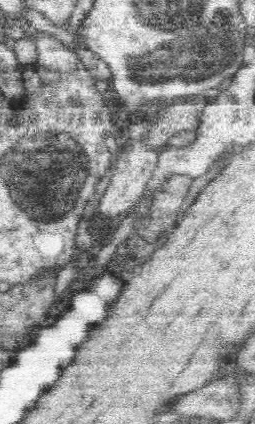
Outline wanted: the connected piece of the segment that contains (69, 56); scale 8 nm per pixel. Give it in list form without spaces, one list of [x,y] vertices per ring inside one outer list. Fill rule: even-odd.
[[[29,31],[35,40],[37,60],[32,64],[36,70],[56,72],[57,74],[75,74],[77,72],[77,55],[63,45],[54,36]]]

